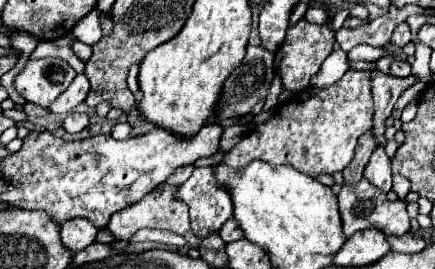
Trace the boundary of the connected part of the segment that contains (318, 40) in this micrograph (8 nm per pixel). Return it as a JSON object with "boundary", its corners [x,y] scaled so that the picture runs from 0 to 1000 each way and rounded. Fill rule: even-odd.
{"boundary":[[[690,71],[680,93],[662,100],[657,145],[630,204],[630,249],[639,286],[648,294],[653,331],[671,346],[690,346],[713,323],[713,294],[731,271],[740,227],[763,197],[763,167],[772,152],[768,130],[772,123],[754,93],[722,93],[722,86],[708,86],[703,71]]]}

